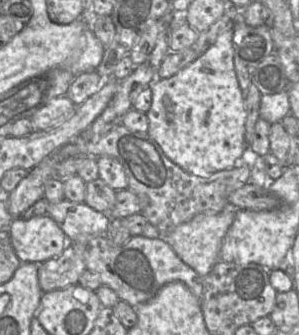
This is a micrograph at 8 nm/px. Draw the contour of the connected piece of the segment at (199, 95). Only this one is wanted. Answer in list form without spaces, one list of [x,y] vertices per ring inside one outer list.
[[[233,28],[220,33],[211,47],[175,75],[156,79],[151,90],[147,133],[185,172],[208,177],[250,157],[245,141],[246,110],[234,68]]]

